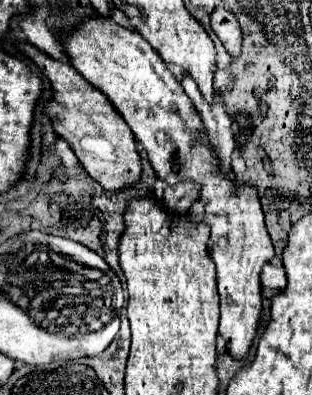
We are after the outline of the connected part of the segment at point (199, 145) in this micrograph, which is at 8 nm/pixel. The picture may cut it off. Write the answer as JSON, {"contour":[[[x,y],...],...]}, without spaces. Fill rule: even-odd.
{"contour":[[[96,16],[94,20],[84,22],[78,32],[62,38],[62,46],[70,56],[72,66],[92,86],[102,90],[122,114],[134,132],[134,138],[144,146],[146,158],[158,178],[166,184],[194,182],[200,186],[200,196],[192,202],[188,214],[192,220],[200,220],[210,226],[208,250],[216,264],[220,294],[218,334],[226,340],[226,348],[232,358],[248,358],[262,318],[260,272],[274,256],[274,246],[264,226],[258,190],[252,184],[238,184],[220,172],[220,158],[216,156],[210,140],[206,140],[206,128],[192,100],[188,100],[182,84],[140,34],[120,28],[112,18]],[[172,152],[178,154],[178,170],[172,168]]]}

